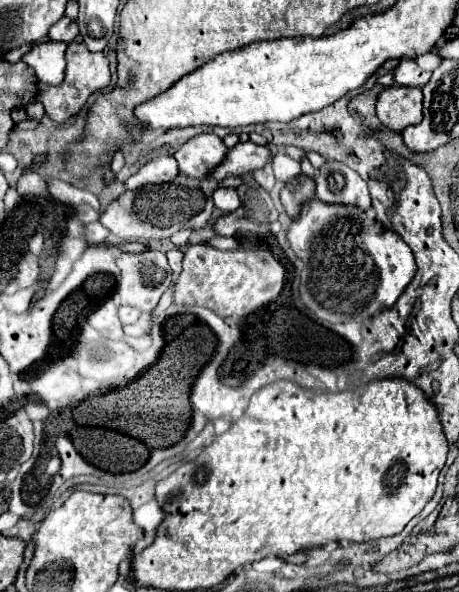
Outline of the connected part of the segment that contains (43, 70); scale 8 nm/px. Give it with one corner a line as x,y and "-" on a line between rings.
64,42
38,44
22,60
36,72
40,82
50,84
50,86
58,86
64,80
66,46
68,44
64,44

